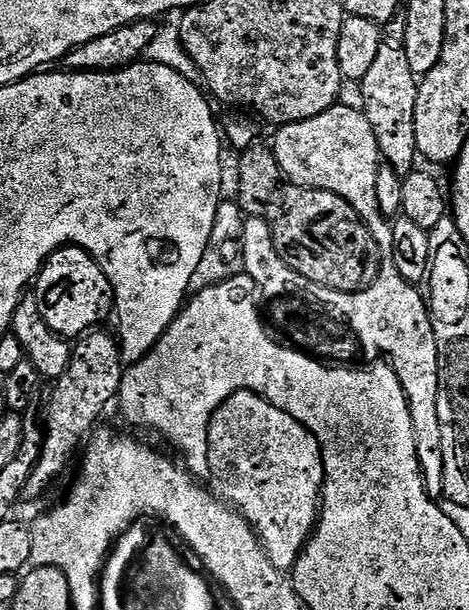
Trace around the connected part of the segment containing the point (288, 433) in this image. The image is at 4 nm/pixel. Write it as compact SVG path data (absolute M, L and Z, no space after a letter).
M237 390L209 415L209 469L221 473L224 497L253 525L275 568L289 572L317 525L325 480L315 436L259 394Z

